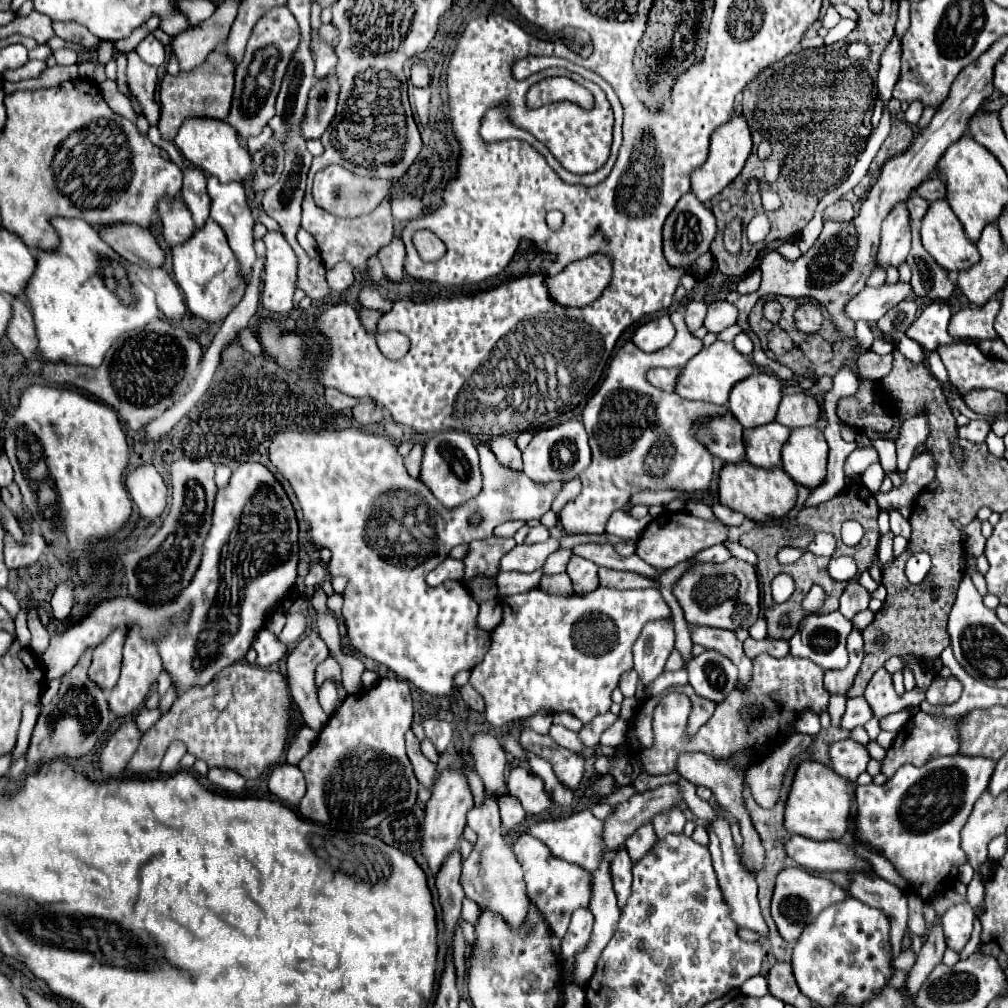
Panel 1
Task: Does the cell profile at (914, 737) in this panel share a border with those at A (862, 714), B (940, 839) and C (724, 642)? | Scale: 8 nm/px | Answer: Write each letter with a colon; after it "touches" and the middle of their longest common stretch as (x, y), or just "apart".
A: apart
B: touches (924, 763)
C: apart

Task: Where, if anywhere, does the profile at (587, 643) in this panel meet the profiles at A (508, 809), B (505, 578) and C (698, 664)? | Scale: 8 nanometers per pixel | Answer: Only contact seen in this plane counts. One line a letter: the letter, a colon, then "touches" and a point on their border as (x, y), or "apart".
A: apart
B: touches (518, 593)
C: apart

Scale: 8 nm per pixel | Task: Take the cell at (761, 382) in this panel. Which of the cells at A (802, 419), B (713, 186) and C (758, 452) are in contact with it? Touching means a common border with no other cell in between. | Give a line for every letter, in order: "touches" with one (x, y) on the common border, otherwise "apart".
A: touches (778, 407)
B: apart
C: touches (759, 426)

